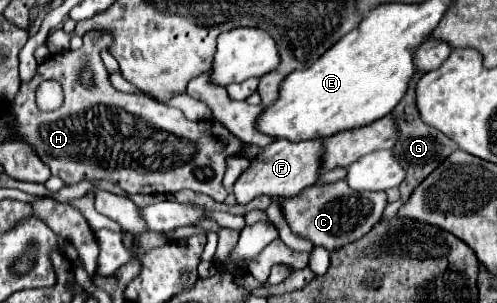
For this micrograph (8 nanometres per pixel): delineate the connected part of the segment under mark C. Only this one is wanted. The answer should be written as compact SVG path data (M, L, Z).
M336 181L330 185L306 187L300 195L280 199L280 203L294 235L312 241L312 245L316 247L334 251L338 247L358 241L380 221L382 211L386 207L386 193L384 191L358 193L350 189L344 181Z

